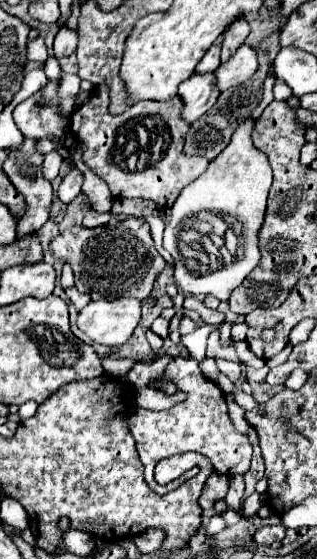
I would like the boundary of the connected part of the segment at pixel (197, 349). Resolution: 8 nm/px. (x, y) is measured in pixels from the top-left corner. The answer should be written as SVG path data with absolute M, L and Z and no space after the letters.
M207 325L203 328L197 328L193 334L187 334L187 336L181 336L181 342L187 346L191 358L195 358L197 362L203 362L207 358L205 354L205 346L207 346L207 336L209 332L219 330L220 325Z

